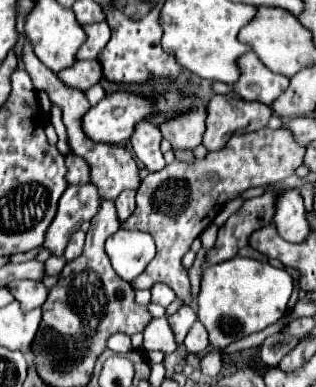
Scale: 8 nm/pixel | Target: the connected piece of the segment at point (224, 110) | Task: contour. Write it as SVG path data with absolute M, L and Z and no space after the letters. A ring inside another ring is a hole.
M234 91L228 95L214 95L208 103L206 133L202 143L208 151L216 151L226 145L232 133L264 129L270 115L272 109L268 105L240 99Z

